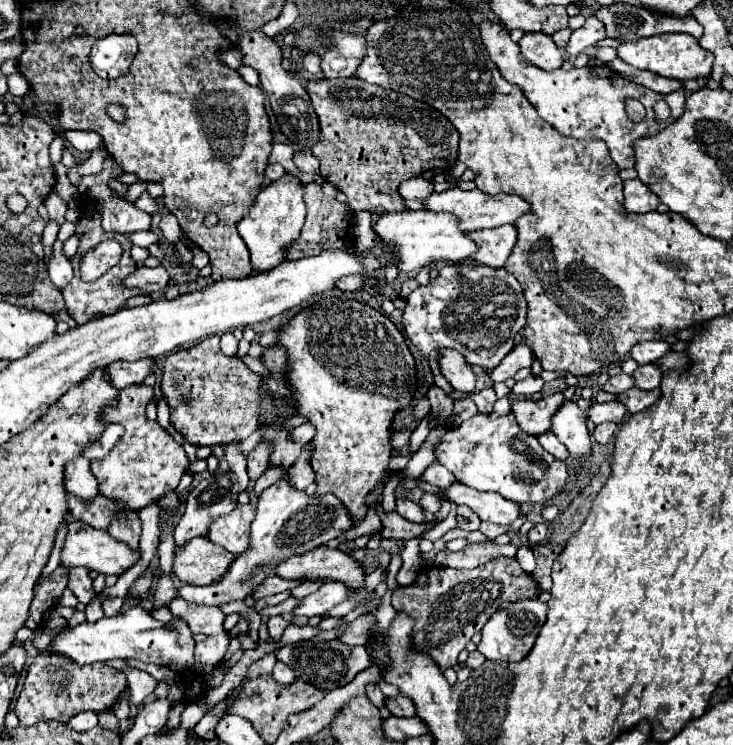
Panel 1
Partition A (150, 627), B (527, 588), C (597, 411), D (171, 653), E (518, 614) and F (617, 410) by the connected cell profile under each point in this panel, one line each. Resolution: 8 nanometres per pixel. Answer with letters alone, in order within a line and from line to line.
A D
B
C F
E

